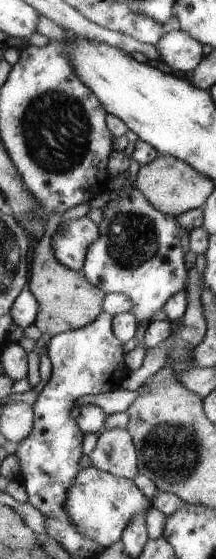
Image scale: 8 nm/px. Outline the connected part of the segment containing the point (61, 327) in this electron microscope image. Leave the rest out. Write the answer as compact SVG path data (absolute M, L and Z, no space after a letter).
M51 214L47 218L43 238L35 245L34 254L31 256L30 280L26 284L26 287L38 302L39 312L35 326L43 334L49 334L51 337L93 323L104 311L106 295L101 288L87 280L82 270L75 271L67 268L55 256L51 244L53 243L53 234L57 232L60 226L62 215Z

